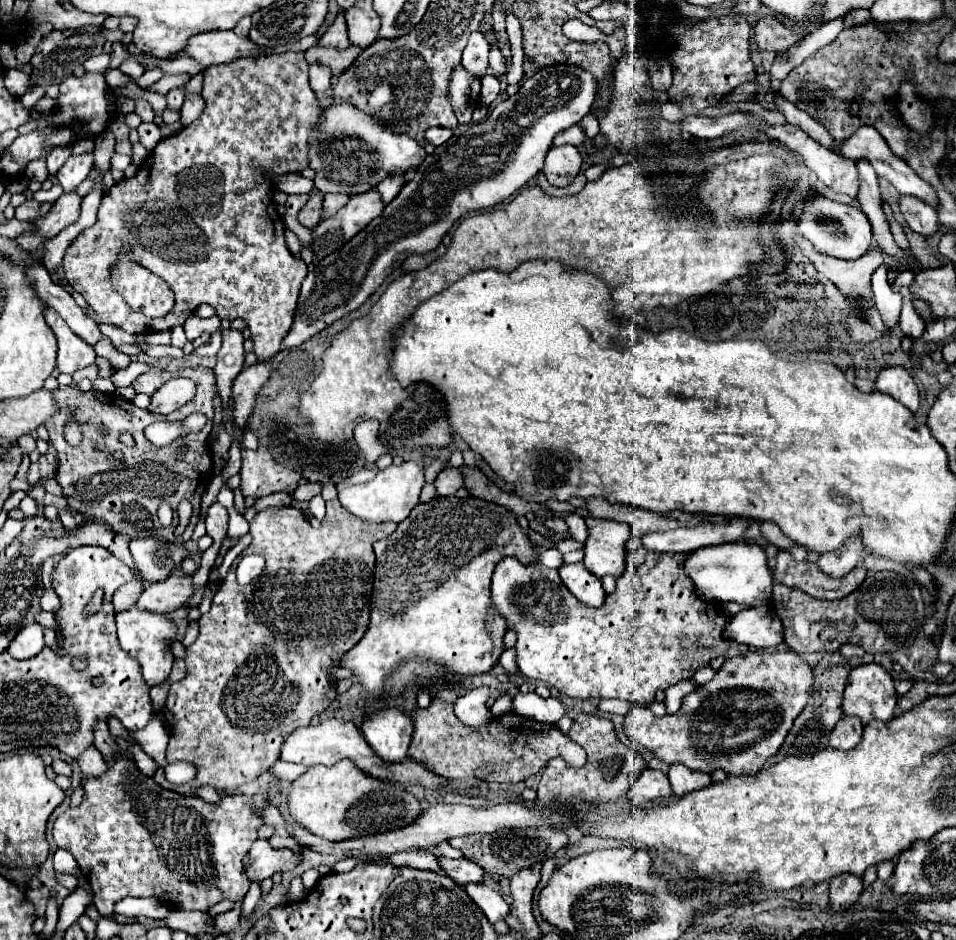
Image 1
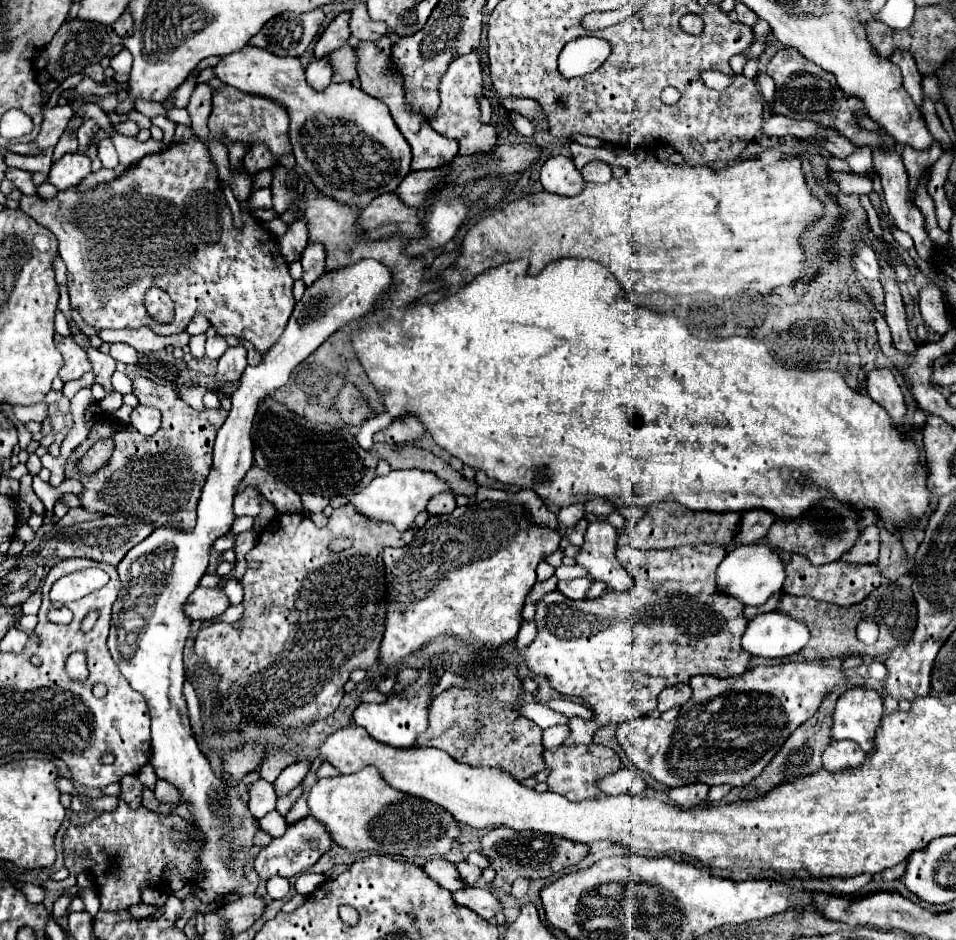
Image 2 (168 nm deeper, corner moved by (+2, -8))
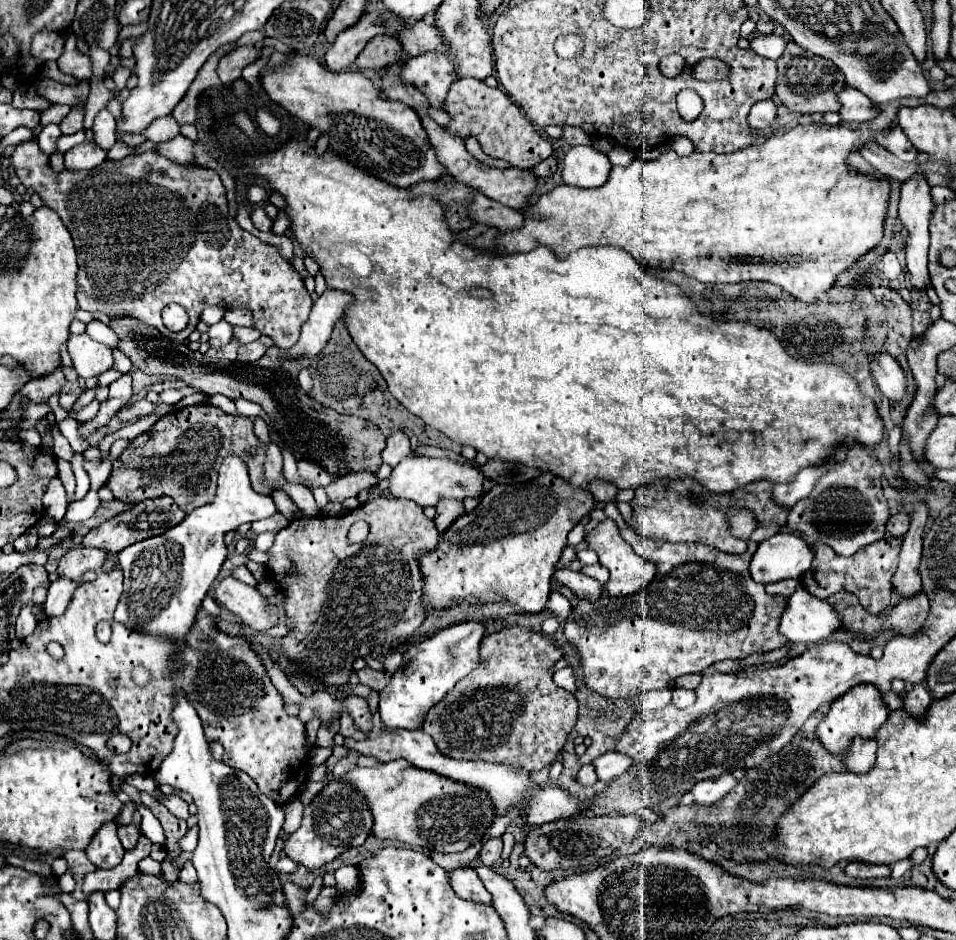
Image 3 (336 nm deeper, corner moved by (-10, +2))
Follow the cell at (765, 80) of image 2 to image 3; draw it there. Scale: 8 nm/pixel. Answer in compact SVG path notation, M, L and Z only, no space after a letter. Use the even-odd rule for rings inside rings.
M768 34L768 36L758 36L750 42L750 48L756 52L756 54L762 54L762 56L768 56L772 60L778 60L782 54L784 54L784 46L786 46L786 40L784 36L774 36L774 34Z

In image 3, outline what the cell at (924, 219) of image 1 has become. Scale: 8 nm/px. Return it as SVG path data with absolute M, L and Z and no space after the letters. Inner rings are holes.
M844 88L842 92L836 94L836 98L842 104L838 114L844 122L868 122L874 116L878 116L878 108L868 98L864 98L860 90Z

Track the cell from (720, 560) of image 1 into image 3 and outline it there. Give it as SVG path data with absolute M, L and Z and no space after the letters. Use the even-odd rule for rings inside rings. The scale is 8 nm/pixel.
M778 532L760 542L750 562L750 574L760 584L800 578L812 564L812 546L796 534Z

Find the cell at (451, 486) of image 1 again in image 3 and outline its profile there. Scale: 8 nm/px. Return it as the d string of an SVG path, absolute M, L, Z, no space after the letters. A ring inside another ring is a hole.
M440 500L436 504L436 516L434 516L434 524L438 532L446 532L448 526L462 514L464 514L464 506L460 500Z

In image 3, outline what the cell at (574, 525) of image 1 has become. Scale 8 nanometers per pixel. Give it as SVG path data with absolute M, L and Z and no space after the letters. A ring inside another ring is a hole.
M594 480L592 484L588 484L588 490L594 494L594 498L598 502L614 502L616 500L616 492L618 488L606 480Z

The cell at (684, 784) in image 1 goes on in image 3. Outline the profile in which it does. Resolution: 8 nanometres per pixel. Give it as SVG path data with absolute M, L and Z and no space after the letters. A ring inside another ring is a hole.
M722 774L708 782L698 782L690 792L694 794L696 804L716 804L736 786L736 778L732 774Z

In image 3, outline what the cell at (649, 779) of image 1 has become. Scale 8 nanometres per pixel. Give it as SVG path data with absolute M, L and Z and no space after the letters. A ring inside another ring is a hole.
M606 752L602 756L598 756L594 762L594 768L596 768L596 774L598 774L598 780L604 780L604 782L610 782L612 778L624 774L628 770L628 766L632 766L632 760L626 758L624 754L616 754L616 752Z

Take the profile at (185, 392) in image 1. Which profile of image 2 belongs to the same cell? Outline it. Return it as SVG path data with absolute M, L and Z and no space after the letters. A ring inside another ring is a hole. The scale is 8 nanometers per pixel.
M136 406L132 416L130 416L130 424L142 434L142 436L152 436L158 432L160 428L160 420L162 414L158 408L148 408L148 406Z

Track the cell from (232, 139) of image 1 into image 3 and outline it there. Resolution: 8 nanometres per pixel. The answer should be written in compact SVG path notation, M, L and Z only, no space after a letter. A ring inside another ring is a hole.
M32 138L32 140L26 140L22 144L16 146L14 154L12 154L12 166L16 170L16 176L20 178L20 182L26 186L26 188L32 188L48 208L52 208L54 212L58 212L58 216L62 218L62 222L66 224L68 232L72 234L74 238L74 246L76 246L76 252L78 252L78 306L82 310L88 310L88 312L104 312L104 314L130 314L134 318L140 318L142 322L158 328L166 338L174 340L174 342L186 342L188 336L196 330L196 324L200 320L200 314L204 308L208 306L220 306L224 310L230 310L230 308L238 308L238 306L246 306L252 310L254 314L254 328L258 328L262 334L270 336L274 340L274 344L280 348L280 350L288 350L292 348L296 342L298 342L298 336L300 336L300 328L302 324L306 322L308 314L310 314L310 308L312 308L312 300L310 300L310 294L308 290L304 288L304 282L300 280L300 276L296 274L296 270L278 254L278 250L270 244L264 244L260 242L256 236L252 236L250 232L242 230L238 226L238 222L228 214L228 204L226 204L226 188L220 180L220 176L216 172L212 172L210 168L200 168L200 166L178 166L174 162L170 162L168 158L160 156L158 152L144 152L144 154L134 154L134 156L128 156L124 160L104 160L100 166L92 168L92 170L62 170L62 172L54 172L50 162L48 162L48 156L40 150L38 146L38 140ZM170 302L178 302L186 308L188 316L190 316L190 324L186 330L174 334L170 330L164 328L162 324L162 318L160 318L160 312L166 304Z

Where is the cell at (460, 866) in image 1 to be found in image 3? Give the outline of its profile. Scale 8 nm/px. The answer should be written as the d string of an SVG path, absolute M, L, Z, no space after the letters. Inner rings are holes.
M490 838L484 842L480 850L480 860L484 862L484 866L492 866L496 860L500 860L500 854L502 854L502 838Z

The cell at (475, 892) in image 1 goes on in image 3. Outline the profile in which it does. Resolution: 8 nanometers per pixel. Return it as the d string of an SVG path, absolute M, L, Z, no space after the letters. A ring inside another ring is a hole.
M456 868L456 870L450 870L448 872L448 878L450 878L450 886L452 890L464 898L464 900L472 900L472 902L482 902L482 904L488 904L492 902L492 896L488 894L488 890L484 888L482 880L478 878L476 870L474 868Z

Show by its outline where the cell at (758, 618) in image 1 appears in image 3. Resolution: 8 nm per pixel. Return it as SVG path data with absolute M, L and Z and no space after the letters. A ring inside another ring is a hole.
M804 586L788 598L780 620L780 632L790 642L822 642L842 626L842 616L826 600L810 594Z

